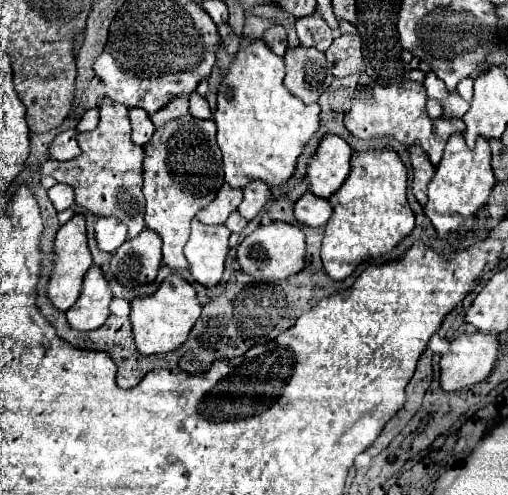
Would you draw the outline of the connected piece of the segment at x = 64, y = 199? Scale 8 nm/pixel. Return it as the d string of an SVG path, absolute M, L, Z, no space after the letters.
M58 183L48 191L48 197L54 203L56 211L64 211L64 209L72 207L72 203L74 203L74 189L70 189L68 185Z

